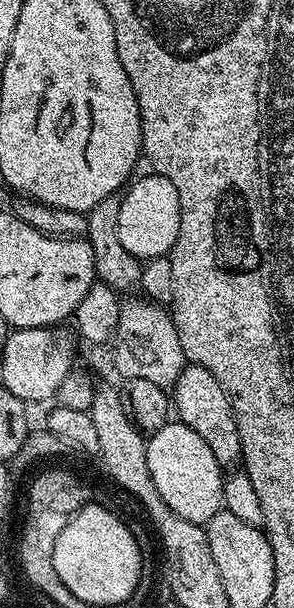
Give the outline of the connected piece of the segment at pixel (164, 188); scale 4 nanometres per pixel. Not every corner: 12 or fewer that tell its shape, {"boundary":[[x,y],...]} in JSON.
{"boundary":[[150,171],[121,194],[120,243],[165,257],[180,235],[180,195]]}

